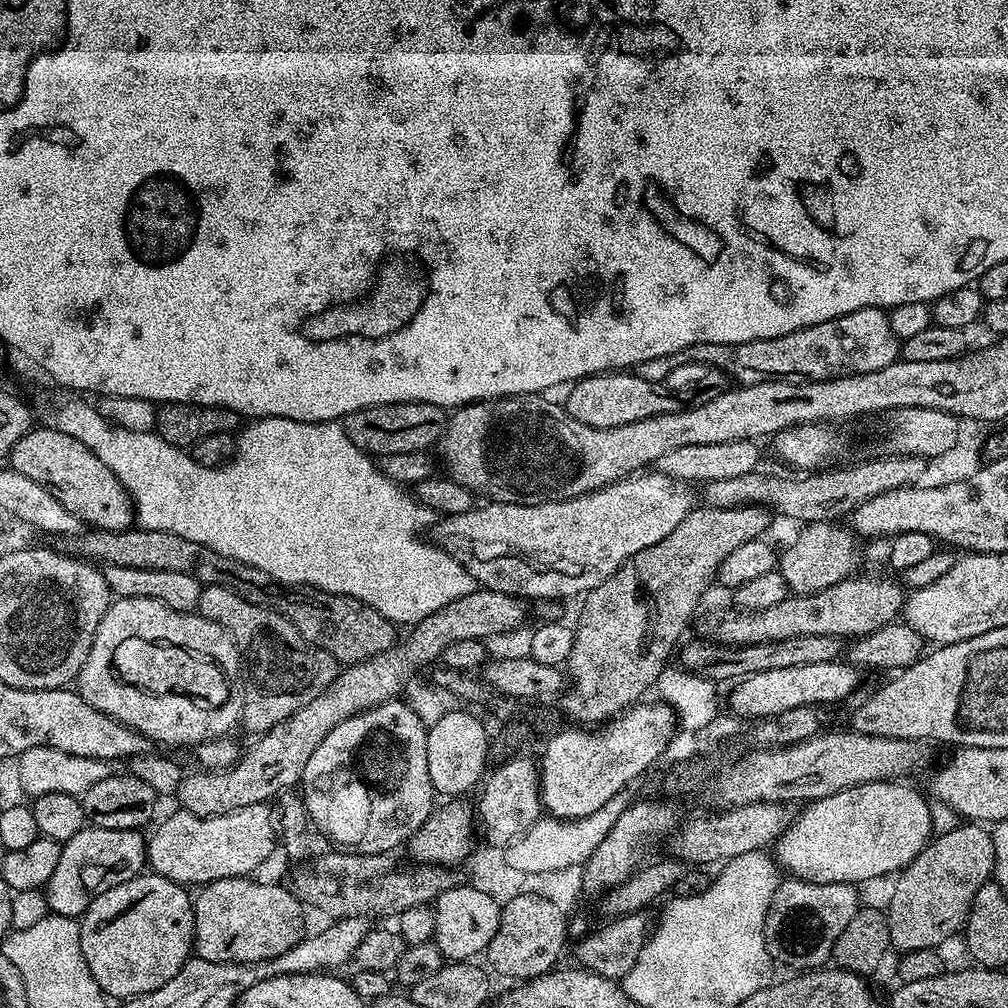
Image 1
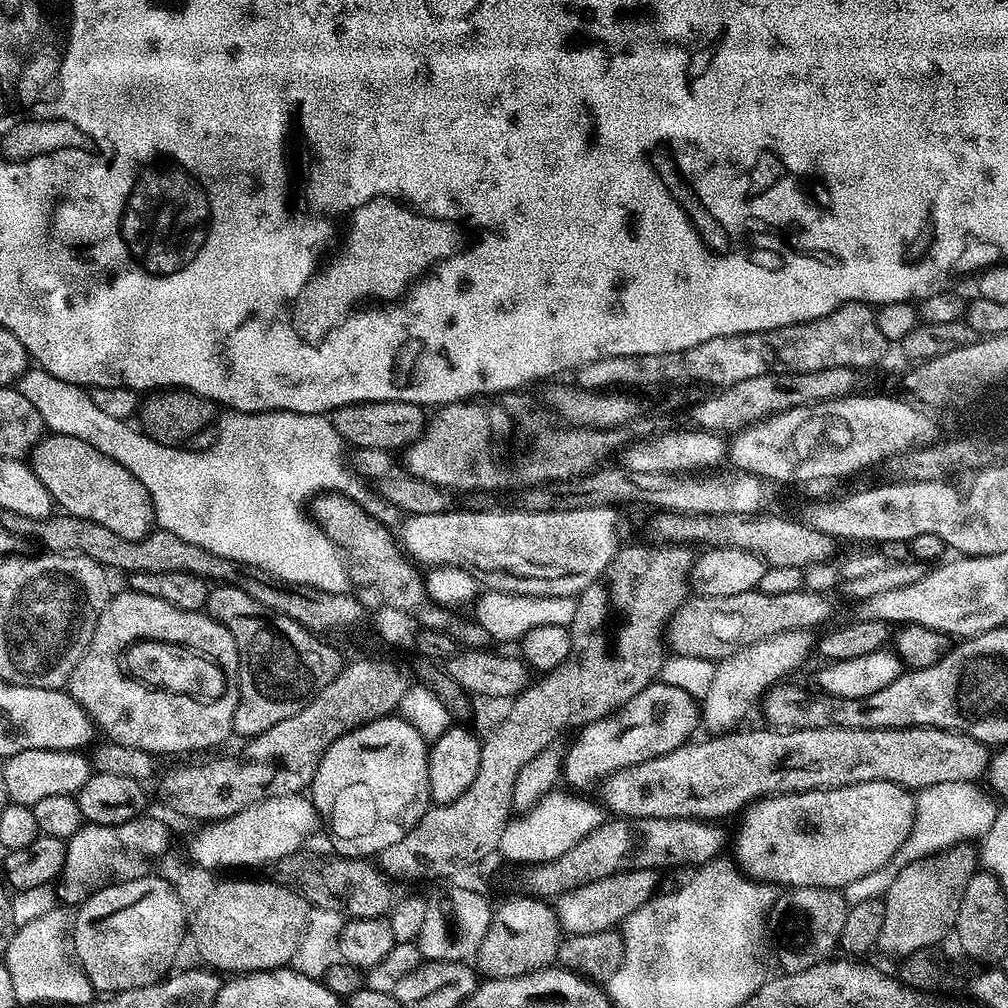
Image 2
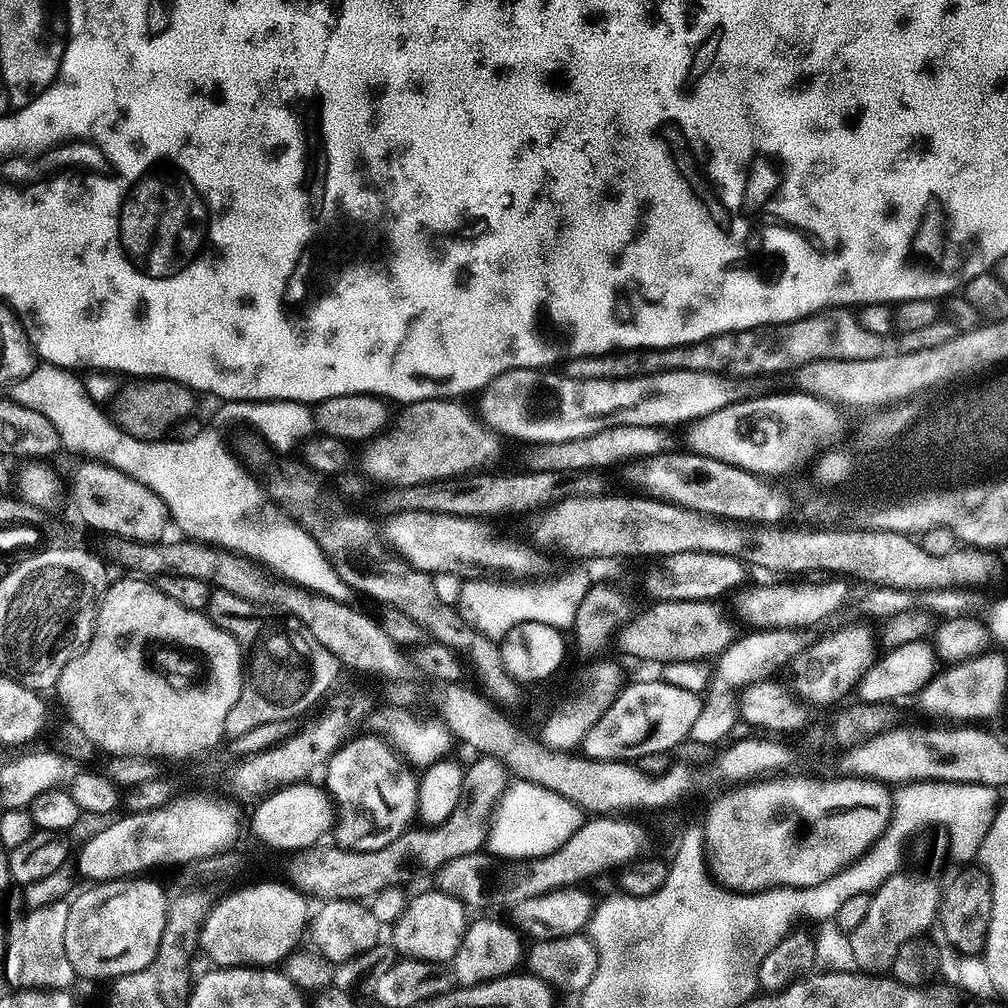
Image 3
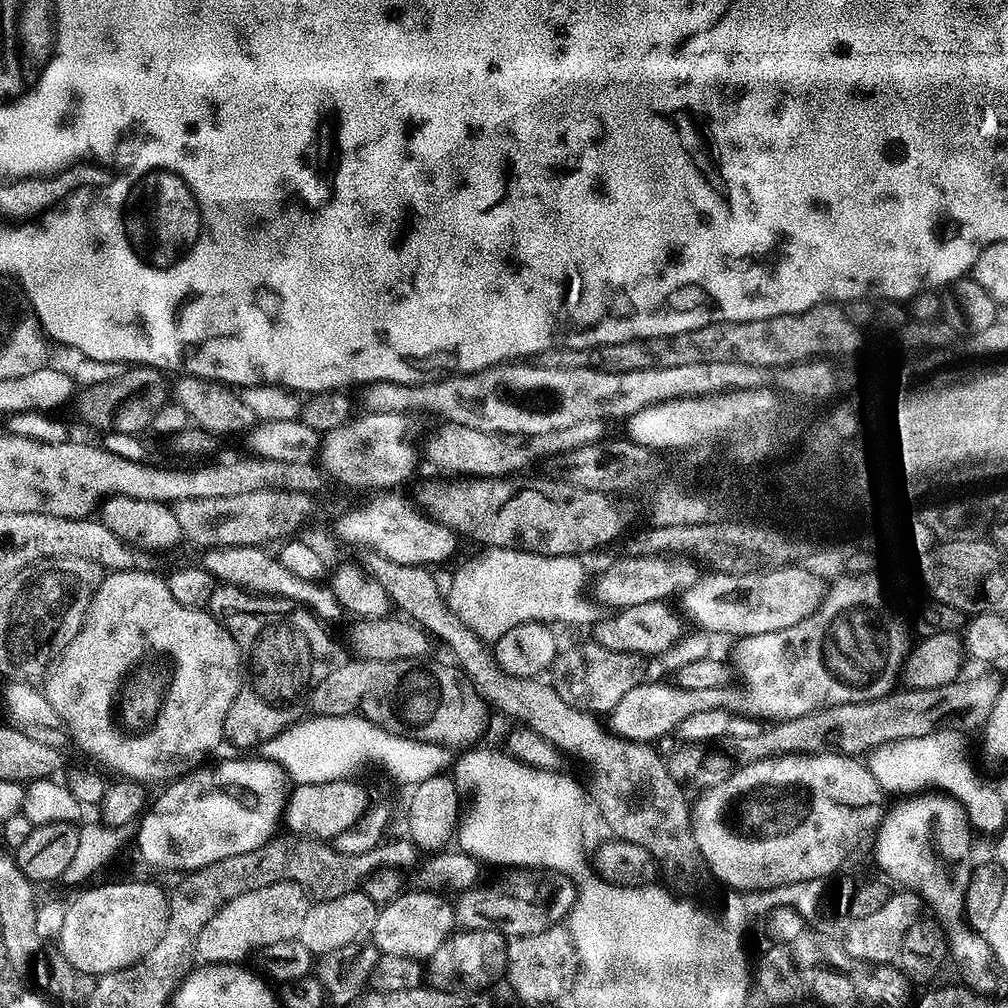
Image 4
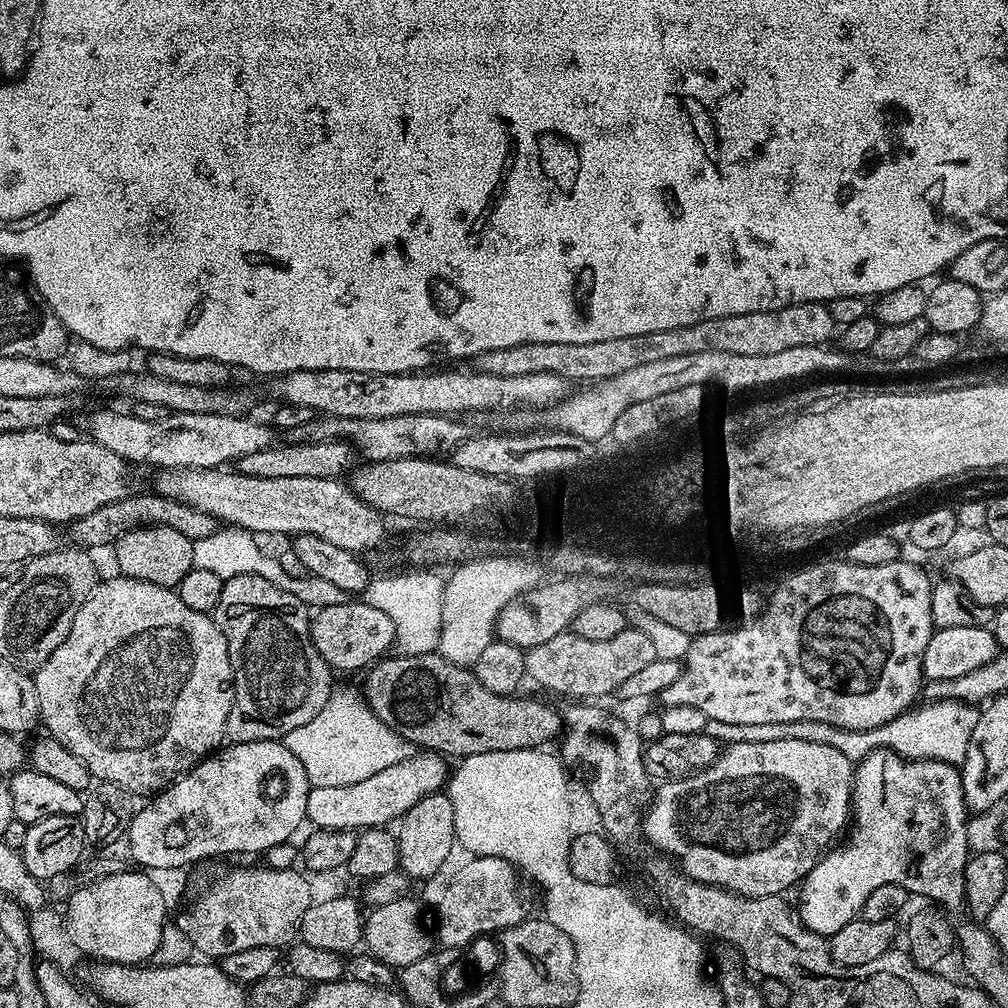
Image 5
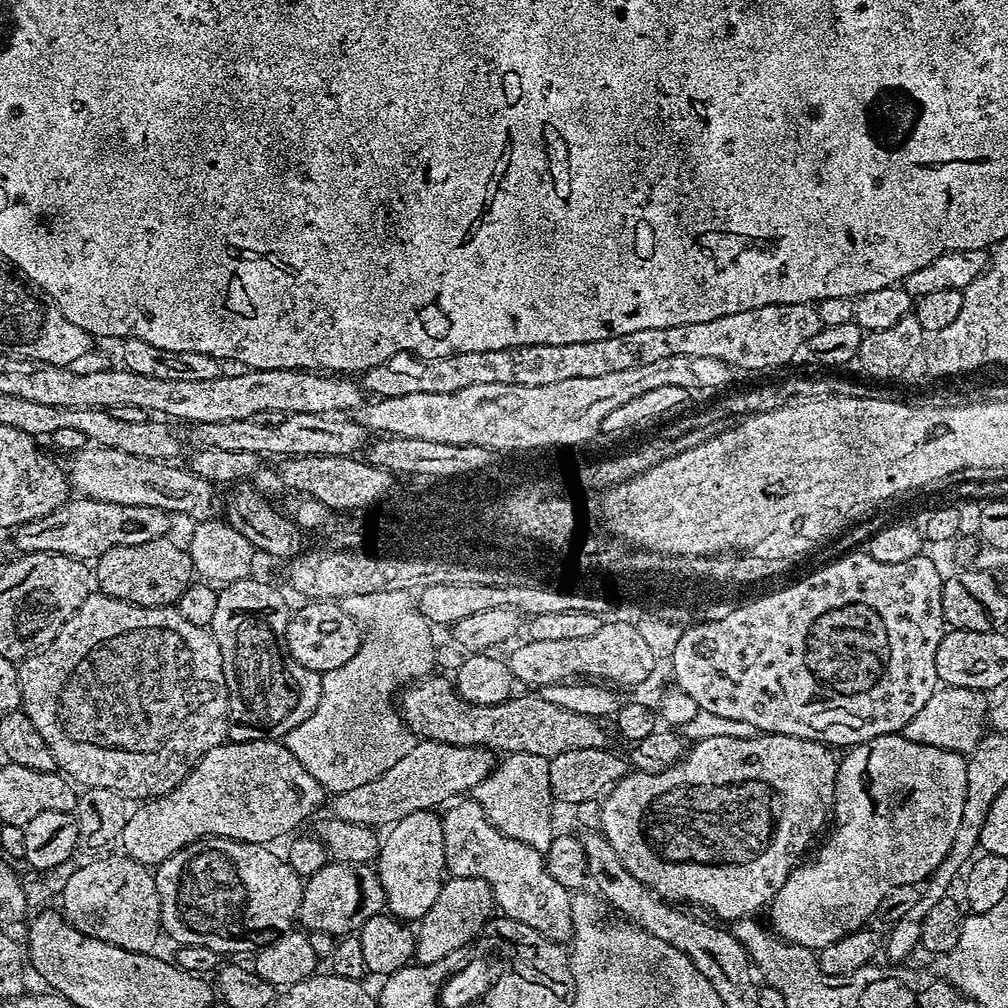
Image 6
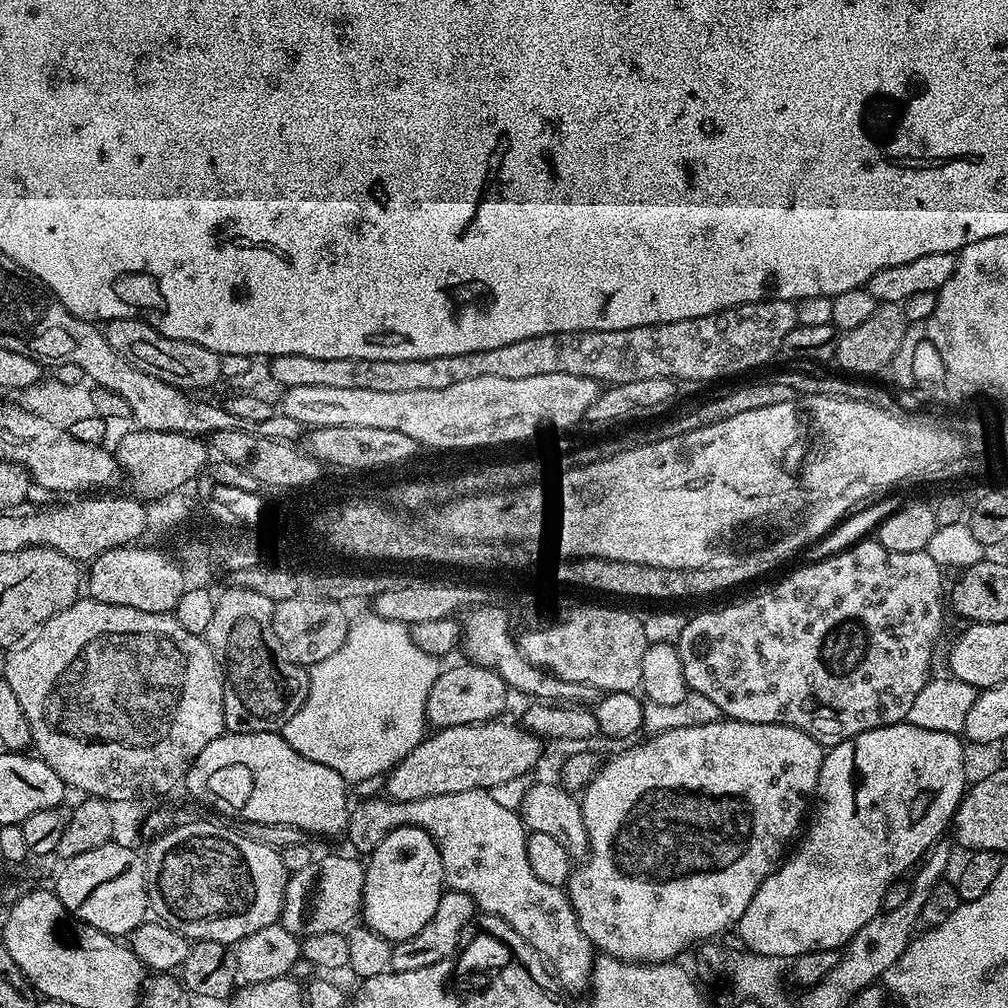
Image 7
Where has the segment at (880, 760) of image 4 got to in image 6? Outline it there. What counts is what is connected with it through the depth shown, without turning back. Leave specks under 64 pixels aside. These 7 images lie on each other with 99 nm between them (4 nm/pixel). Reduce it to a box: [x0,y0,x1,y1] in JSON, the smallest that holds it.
[902,687,990,754]

